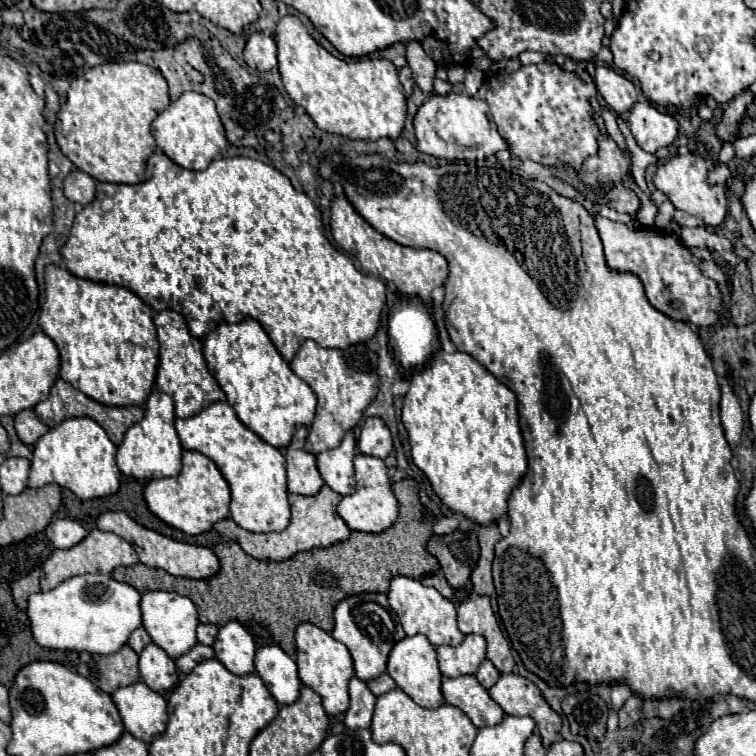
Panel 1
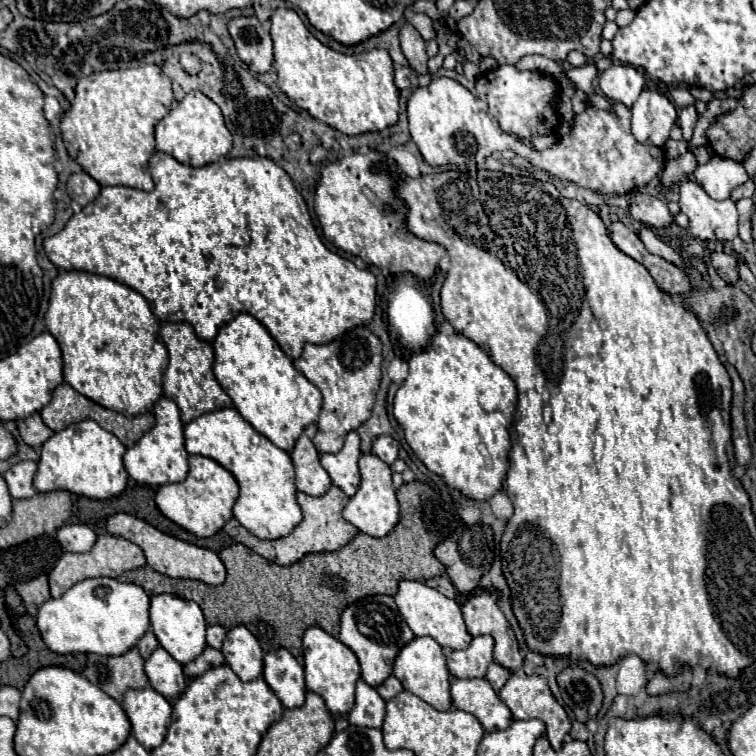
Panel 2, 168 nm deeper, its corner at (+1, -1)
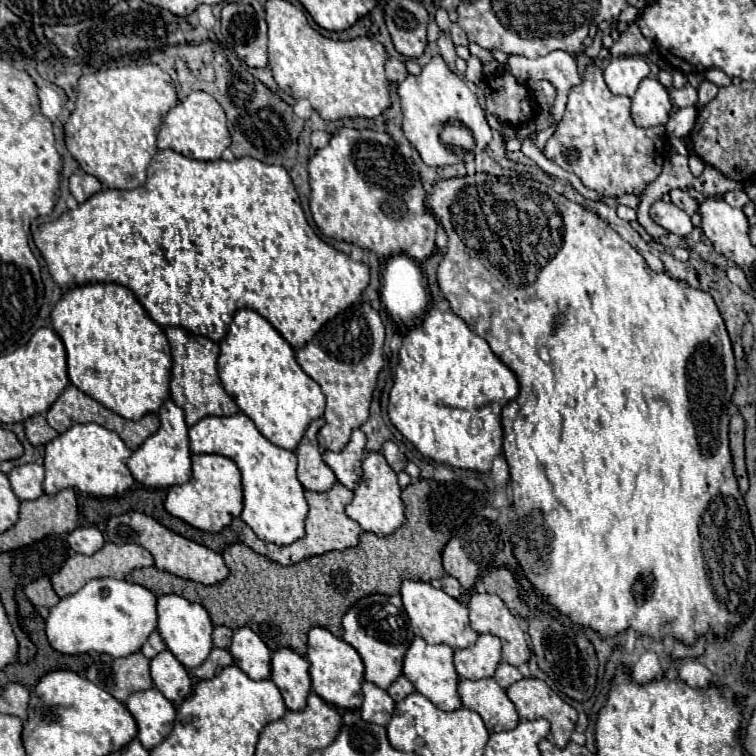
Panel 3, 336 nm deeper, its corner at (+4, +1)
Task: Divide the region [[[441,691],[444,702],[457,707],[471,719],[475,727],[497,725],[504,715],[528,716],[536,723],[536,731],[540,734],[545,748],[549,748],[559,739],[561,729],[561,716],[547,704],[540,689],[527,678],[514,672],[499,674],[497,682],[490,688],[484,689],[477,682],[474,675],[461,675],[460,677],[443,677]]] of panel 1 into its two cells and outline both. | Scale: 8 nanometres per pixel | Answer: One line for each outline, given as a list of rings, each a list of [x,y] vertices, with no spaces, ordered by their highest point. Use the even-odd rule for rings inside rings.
[[[514,672],[499,674],[488,693],[506,715],[531,717],[545,748],[559,739],[561,716],[551,709],[532,681]]]
[[[474,675],[443,677],[441,691],[444,702],[461,709],[475,727],[497,725],[506,715]]]

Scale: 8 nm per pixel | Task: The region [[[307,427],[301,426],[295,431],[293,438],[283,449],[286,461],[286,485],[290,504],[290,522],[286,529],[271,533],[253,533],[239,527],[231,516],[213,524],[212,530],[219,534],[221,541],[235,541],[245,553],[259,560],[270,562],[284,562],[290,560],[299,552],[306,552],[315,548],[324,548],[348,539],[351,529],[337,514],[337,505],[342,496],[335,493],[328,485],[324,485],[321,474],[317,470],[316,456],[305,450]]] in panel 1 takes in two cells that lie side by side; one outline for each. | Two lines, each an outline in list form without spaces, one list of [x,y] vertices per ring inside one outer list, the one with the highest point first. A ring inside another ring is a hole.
[[[301,426],[283,449],[286,461],[286,485],[288,494],[317,495],[325,481],[317,470],[316,456],[305,450],[307,427]]]
[[[328,485],[321,487],[317,495],[306,496],[288,494],[290,504],[290,522],[286,529],[271,533],[253,533],[239,527],[231,516],[213,524],[212,530],[219,534],[221,541],[235,541],[245,553],[259,560],[270,560],[270,562],[284,562],[290,560],[299,552],[306,552],[315,548],[324,548],[348,539],[351,529],[345,521],[337,514],[337,505],[341,502],[342,496],[335,493]]]

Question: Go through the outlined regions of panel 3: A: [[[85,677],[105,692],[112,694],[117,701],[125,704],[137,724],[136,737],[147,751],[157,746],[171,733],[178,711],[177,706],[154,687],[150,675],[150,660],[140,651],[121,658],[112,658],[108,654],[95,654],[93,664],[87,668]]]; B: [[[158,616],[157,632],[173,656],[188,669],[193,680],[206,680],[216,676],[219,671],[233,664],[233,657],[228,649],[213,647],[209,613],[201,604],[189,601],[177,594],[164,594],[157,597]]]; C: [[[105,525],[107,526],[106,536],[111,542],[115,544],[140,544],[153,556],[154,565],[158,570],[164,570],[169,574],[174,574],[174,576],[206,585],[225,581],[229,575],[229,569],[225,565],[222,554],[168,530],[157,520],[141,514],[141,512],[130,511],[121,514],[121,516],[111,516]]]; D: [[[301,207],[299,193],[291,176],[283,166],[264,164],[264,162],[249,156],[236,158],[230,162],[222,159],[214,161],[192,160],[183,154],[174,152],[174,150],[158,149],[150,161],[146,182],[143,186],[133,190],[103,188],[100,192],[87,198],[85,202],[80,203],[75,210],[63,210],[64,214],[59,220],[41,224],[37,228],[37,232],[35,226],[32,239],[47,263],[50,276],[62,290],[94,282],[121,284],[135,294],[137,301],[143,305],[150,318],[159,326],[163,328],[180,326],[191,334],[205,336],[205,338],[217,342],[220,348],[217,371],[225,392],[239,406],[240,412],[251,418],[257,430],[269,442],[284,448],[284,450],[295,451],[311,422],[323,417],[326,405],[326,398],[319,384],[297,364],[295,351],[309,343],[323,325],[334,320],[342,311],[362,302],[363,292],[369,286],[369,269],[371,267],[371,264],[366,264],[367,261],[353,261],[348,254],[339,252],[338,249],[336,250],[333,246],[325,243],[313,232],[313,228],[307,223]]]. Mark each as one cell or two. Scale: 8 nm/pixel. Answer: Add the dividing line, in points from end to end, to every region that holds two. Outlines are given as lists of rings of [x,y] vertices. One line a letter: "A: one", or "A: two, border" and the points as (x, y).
A: two, border (153, 687), (136, 691), (123, 702)
B: two, border (213, 647), (200, 664), (188, 669)
C: one
D: two, border (218, 343), (226, 333), (232, 316), (240, 308), (246, 307), (256, 311), (294, 351)

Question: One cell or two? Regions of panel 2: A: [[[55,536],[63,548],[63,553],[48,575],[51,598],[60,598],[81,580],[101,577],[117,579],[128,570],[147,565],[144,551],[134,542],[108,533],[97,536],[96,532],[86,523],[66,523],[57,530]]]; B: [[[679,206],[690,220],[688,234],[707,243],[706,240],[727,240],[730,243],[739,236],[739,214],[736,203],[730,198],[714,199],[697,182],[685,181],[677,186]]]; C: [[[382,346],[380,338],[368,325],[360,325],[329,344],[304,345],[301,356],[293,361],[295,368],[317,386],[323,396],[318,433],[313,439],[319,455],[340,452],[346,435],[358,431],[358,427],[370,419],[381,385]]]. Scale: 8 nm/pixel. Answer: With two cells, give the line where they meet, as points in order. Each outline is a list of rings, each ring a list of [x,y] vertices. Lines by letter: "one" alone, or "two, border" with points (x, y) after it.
A: two, border (98, 536), (90, 550), (82, 552), (63, 551)
B: one
C: one

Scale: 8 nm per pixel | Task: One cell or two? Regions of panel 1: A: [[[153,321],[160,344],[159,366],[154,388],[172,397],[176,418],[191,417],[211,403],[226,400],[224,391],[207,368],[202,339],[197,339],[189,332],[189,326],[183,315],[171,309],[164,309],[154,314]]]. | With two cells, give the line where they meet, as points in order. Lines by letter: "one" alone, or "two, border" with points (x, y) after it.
A: one

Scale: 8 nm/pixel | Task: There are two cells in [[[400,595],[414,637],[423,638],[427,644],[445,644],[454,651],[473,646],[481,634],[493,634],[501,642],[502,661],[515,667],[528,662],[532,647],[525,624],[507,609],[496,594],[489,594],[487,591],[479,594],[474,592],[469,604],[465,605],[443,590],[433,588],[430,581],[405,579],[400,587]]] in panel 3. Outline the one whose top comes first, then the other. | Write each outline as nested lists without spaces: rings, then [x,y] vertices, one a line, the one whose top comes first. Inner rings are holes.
[[[403,580],[400,587],[403,609],[407,613],[414,637],[423,638],[427,644],[445,644],[459,650],[475,644],[478,636],[471,628],[467,606],[446,592],[433,588],[430,581]]]
[[[474,592],[467,604],[469,612],[470,625],[477,634],[493,634],[497,636],[501,642],[502,647],[502,661],[508,662],[511,666],[521,666],[521,664],[528,662],[529,655],[532,652],[532,647],[529,643],[529,638],[526,633],[525,624],[507,609],[496,594],[489,594]]]

